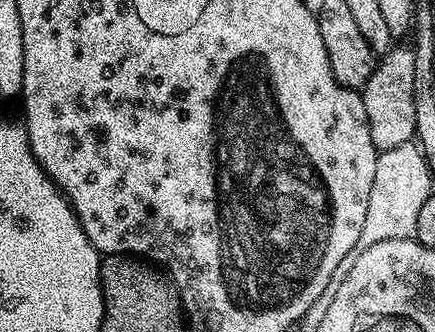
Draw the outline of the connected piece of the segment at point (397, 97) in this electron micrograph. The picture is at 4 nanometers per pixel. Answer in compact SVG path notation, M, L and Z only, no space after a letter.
M392 46L391 50L386 51L376 62L375 70L361 88L365 117L369 119L371 146L378 152L397 149L397 145L405 145L416 138L413 115L414 68L414 50L410 46Z

